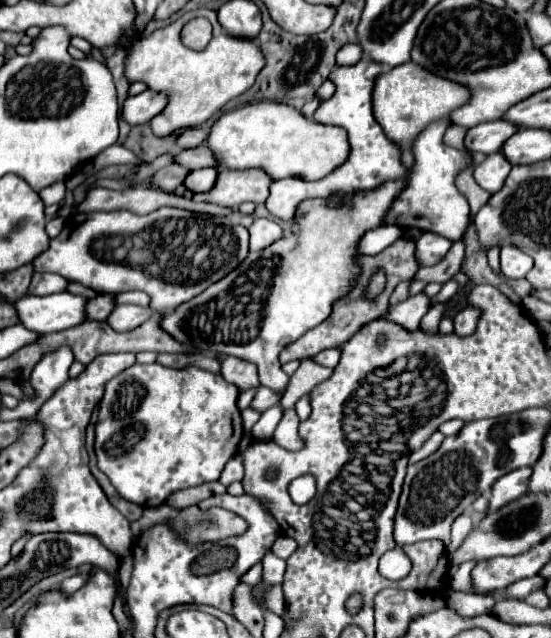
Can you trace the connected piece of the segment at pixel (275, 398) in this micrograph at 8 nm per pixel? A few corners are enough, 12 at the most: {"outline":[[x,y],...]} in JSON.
{"outline":[[258,386],[252,408],[264,412],[278,404],[282,392]]}

